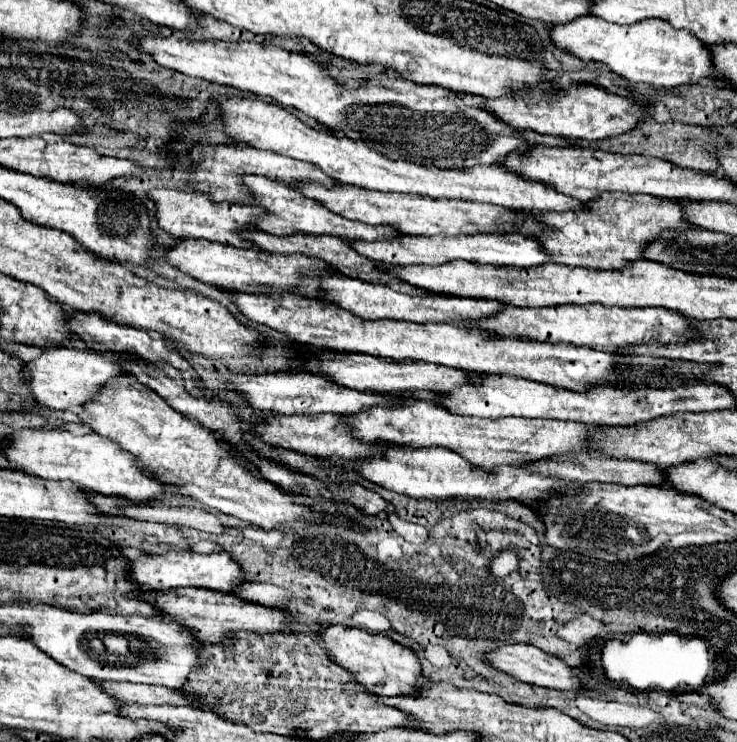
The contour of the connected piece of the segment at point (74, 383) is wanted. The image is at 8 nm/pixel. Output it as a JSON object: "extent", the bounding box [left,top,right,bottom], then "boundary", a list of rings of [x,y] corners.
{"extent":[23,347,123,409],"boundary":[[[55,347],[55,349],[43,351],[41,357],[25,363],[23,375],[29,379],[31,397],[35,399],[39,407],[69,409],[69,407],[79,407],[83,399],[91,399],[97,387],[101,387],[101,383],[105,383],[107,379],[119,377],[123,369],[119,359],[123,359],[123,355],[99,355],[91,349],[75,351],[75,349]]]}

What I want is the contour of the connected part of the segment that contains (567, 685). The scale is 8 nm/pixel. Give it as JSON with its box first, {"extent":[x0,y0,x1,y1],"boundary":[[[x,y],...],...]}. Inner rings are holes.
{"extent":[485,643,583,693],"boundary":[[[515,643],[515,645],[503,645],[503,647],[497,647],[489,653],[485,653],[485,661],[501,671],[501,673],[507,673],[527,685],[537,685],[537,687],[549,687],[549,689],[559,689],[559,691],[575,691],[579,693],[583,689],[583,685],[579,683],[579,679],[573,675],[573,669],[567,667],[561,659],[557,659],[555,655],[551,653],[545,653],[533,645],[521,645],[521,643]]]}

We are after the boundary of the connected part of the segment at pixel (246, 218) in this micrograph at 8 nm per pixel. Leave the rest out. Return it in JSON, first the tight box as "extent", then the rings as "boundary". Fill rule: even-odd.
{"extent":[147,189,263,247],"boundary":[[[151,189],[147,197],[155,203],[155,217],[159,227],[177,239],[195,237],[207,239],[211,243],[233,243],[235,247],[253,247],[249,241],[243,241],[239,237],[239,231],[249,229],[249,221],[263,213],[257,205],[239,205],[229,201],[213,203],[207,199],[207,195],[195,195],[173,189]]]}

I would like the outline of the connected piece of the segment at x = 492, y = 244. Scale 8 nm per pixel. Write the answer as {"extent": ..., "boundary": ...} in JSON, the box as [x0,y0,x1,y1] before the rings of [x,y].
{"extent":[347,233,551,267],"boundary":[[[483,233],[483,235],[459,235],[459,237],[445,237],[445,235],[397,235],[391,239],[379,241],[361,241],[361,239],[347,239],[349,245],[359,253],[367,255],[367,259],[375,259],[387,265],[415,265],[415,263],[449,263],[449,261],[469,261],[479,265],[497,265],[497,267],[533,267],[551,257],[539,249],[539,243],[531,237],[521,233]]]}

